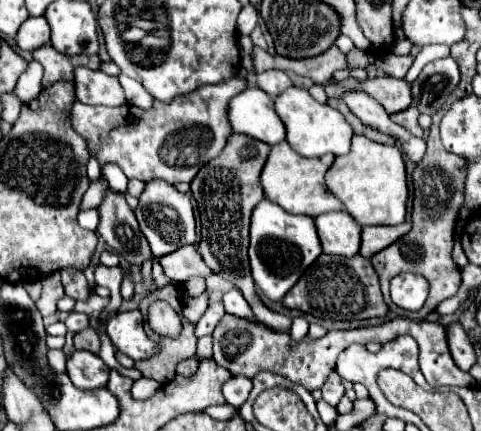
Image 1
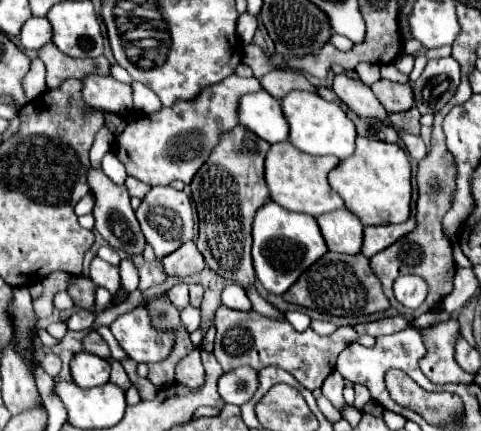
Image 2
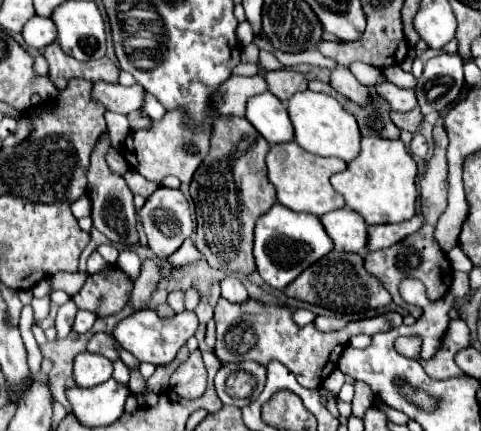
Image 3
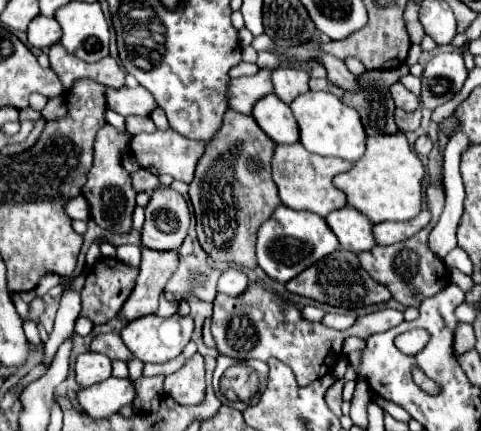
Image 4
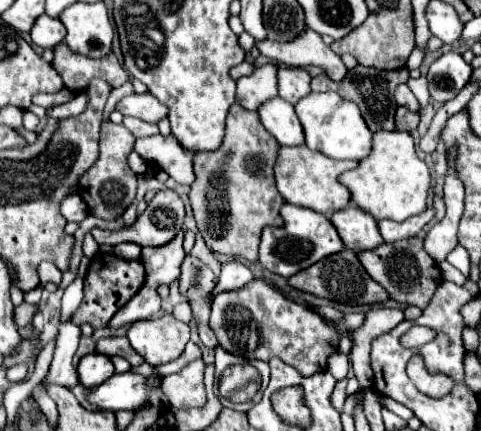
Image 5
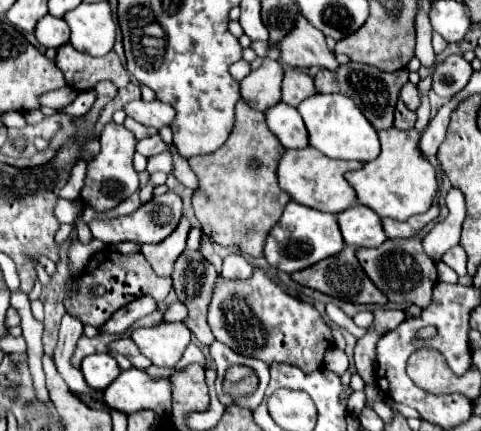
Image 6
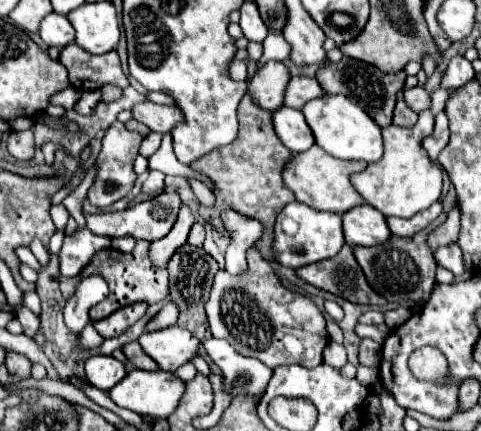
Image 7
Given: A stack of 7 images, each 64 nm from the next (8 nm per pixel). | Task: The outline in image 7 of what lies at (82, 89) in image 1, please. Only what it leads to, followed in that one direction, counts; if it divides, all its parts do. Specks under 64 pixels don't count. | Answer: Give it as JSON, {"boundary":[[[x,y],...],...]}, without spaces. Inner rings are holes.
{"boundary":[[[140,102],[132,108],[132,114],[136,120],[146,124],[152,132],[172,132],[172,128],[180,122],[184,122],[184,114],[176,106],[162,106],[154,102]]]}

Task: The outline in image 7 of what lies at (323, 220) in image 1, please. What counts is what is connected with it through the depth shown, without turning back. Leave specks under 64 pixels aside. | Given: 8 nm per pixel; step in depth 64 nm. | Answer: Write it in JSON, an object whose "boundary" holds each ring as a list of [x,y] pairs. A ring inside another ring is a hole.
{"boundary":[[[360,204],[342,214],[344,238],[350,246],[376,246],[390,238],[386,216],[370,204]]]}

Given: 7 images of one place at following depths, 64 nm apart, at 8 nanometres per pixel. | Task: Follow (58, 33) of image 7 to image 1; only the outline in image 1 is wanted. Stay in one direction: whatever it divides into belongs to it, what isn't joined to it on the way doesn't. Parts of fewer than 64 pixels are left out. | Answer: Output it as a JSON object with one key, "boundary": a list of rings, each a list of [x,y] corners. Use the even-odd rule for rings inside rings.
{"boundary":[[[44,16],[40,18],[28,18],[20,30],[18,30],[18,36],[16,36],[16,44],[22,48],[22,50],[36,50],[44,44],[50,42],[50,26],[46,22]]]}

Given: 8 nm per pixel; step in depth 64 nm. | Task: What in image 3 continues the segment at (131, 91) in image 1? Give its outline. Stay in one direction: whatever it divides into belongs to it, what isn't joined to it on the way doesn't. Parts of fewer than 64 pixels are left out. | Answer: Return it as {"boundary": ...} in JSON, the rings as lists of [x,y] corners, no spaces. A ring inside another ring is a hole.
{"boundary":[[[146,94],[144,114],[148,114],[152,120],[162,120],[164,114],[166,114],[166,110],[164,110],[164,106],[156,98],[152,98],[152,94]]]}

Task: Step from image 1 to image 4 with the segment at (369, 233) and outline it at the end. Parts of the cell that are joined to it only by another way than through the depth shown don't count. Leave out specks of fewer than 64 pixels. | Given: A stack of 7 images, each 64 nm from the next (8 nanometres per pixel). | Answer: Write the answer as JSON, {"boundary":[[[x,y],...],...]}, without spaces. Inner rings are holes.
{"boundary":[[[424,208],[416,218],[408,220],[408,222],[380,222],[374,226],[374,236],[378,240],[378,244],[396,244],[402,240],[408,240],[410,236],[414,236],[416,232],[420,232],[428,222],[430,222],[430,210]]]}

